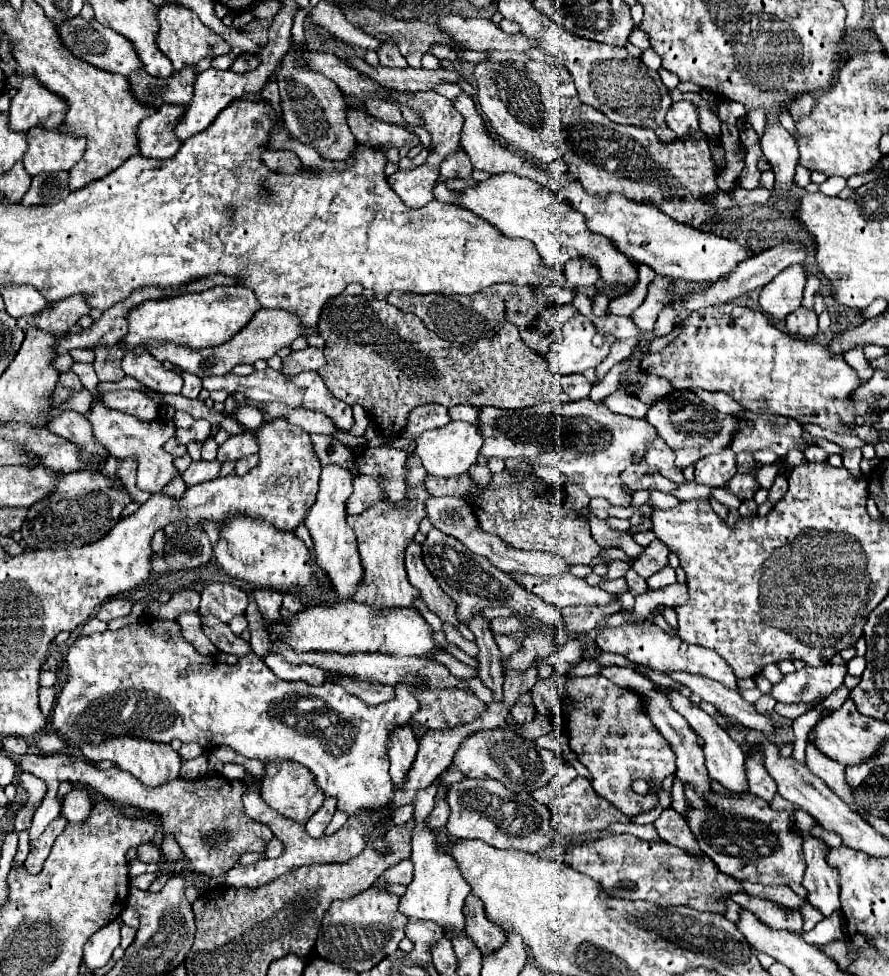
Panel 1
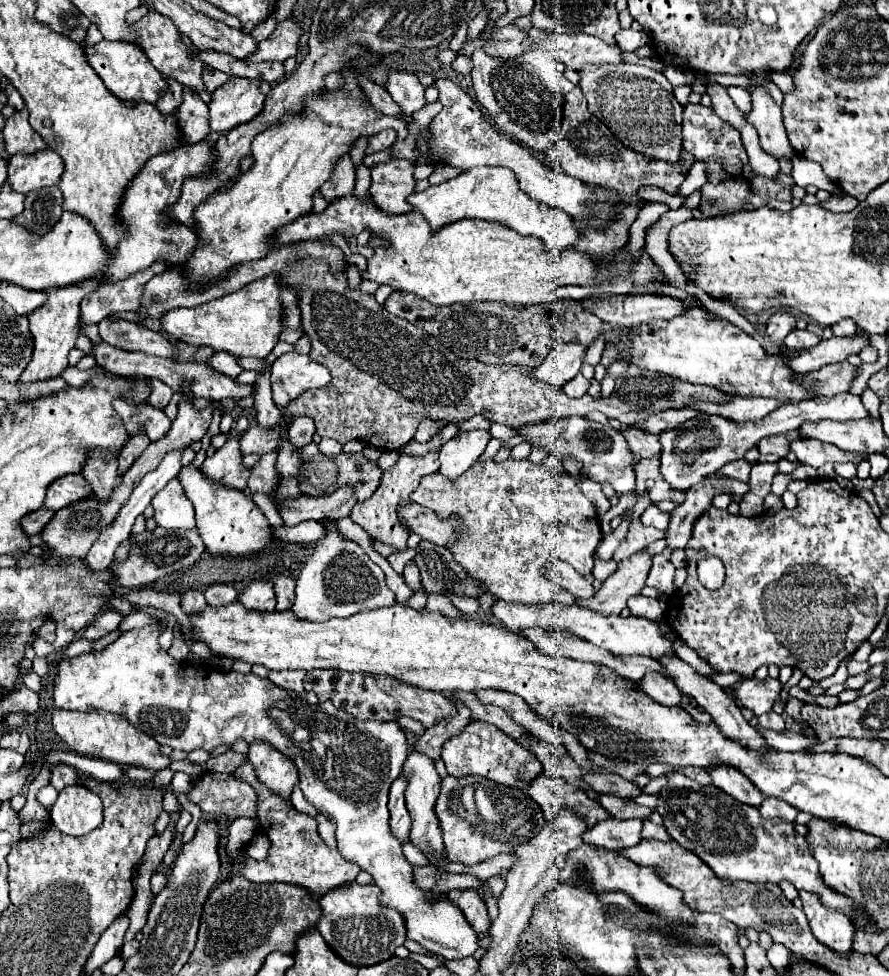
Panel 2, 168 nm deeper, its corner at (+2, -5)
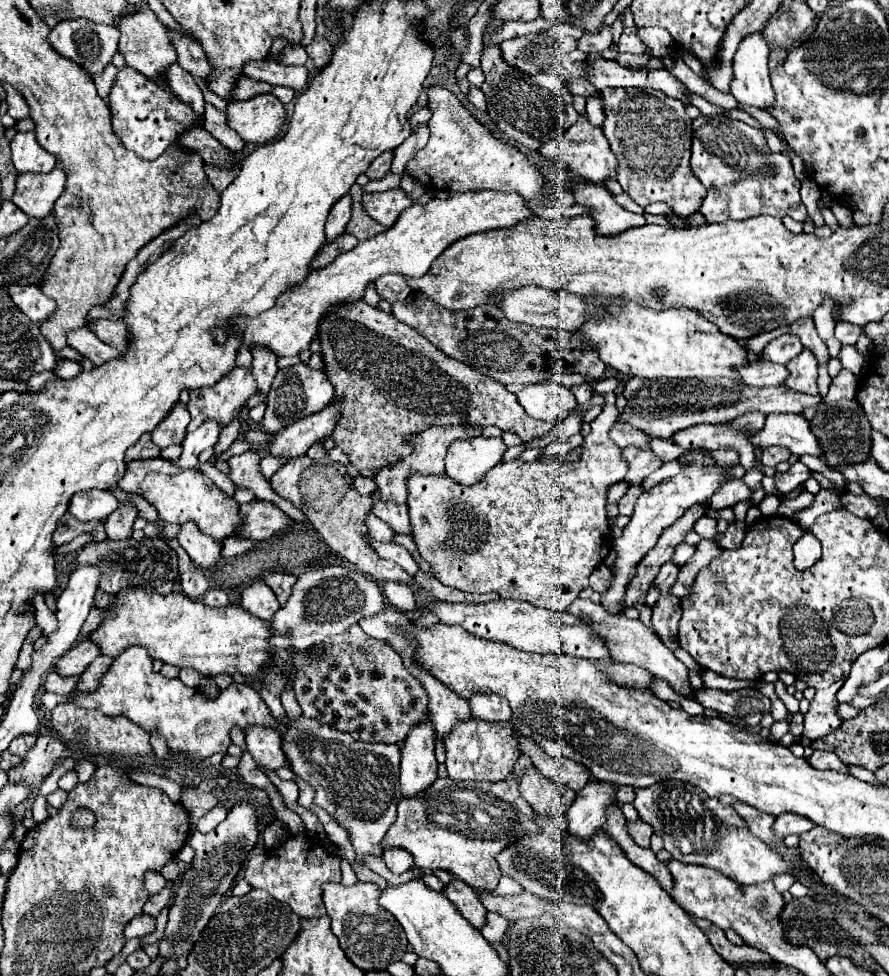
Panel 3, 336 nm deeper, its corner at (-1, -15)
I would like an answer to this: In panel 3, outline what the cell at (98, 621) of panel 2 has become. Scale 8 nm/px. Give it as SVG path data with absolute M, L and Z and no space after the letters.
M88 638L76 642L60 660L56 662L56 672L62 676L72 676L72 674L82 674L88 664L100 654L100 646Z

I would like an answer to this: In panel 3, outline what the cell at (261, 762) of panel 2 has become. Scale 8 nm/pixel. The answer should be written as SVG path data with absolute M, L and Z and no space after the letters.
M262 726L248 728L246 744L248 744L248 752L252 754L254 762L260 768L276 772L278 768L288 766L288 760L280 748L280 736L272 728L262 728Z

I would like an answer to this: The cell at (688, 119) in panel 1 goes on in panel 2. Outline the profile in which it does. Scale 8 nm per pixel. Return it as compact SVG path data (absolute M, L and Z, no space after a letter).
M687 104L683 112L683 150L693 154L695 162L705 162L707 182L701 186L701 214L721 216L737 210L757 210L769 200L793 200L791 188L793 178L787 174L777 174L777 178L765 178L751 170L747 152L741 142L739 130L729 122L721 120L713 108L701 104Z

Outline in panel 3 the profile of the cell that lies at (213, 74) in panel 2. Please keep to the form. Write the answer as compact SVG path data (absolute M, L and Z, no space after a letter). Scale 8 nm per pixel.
M242 76L236 82L236 88L232 88L232 98L234 100L248 100L248 98L252 98L256 94L264 94L264 92L270 92L270 90L272 90L270 84Z

